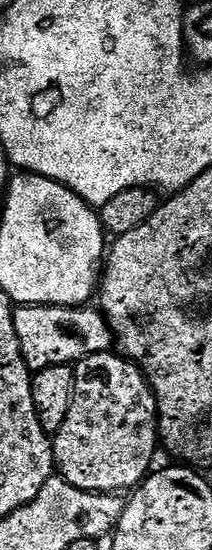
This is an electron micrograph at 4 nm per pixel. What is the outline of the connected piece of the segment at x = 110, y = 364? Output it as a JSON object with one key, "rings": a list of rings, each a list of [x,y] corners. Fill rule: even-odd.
{"rings":[[[117,352],[87,356],[76,363],[73,379],[75,388],[67,420],[63,420],[63,428],[59,428],[59,432],[51,438],[56,473],[80,490],[94,490],[97,494],[132,491],[154,469],[153,457],[157,454],[157,446],[159,450],[157,401],[149,381],[136,362]]]}

